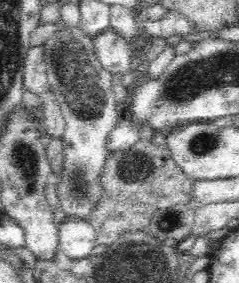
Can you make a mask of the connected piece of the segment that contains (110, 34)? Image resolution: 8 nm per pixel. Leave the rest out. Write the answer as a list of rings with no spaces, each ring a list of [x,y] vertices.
[[[110,28],[92,39],[92,47],[100,68],[106,70],[112,78],[123,77],[130,70],[130,45]]]

